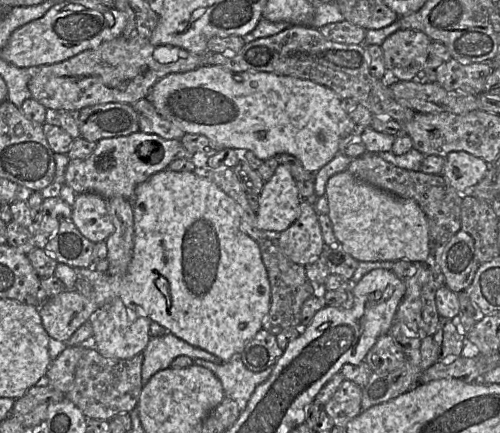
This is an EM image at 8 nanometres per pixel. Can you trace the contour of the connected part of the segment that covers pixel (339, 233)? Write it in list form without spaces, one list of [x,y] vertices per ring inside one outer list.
[[[348,170],[329,178],[325,196],[328,217],[338,243],[358,262],[426,262],[431,254],[428,219],[420,206],[404,198],[357,179]]]

